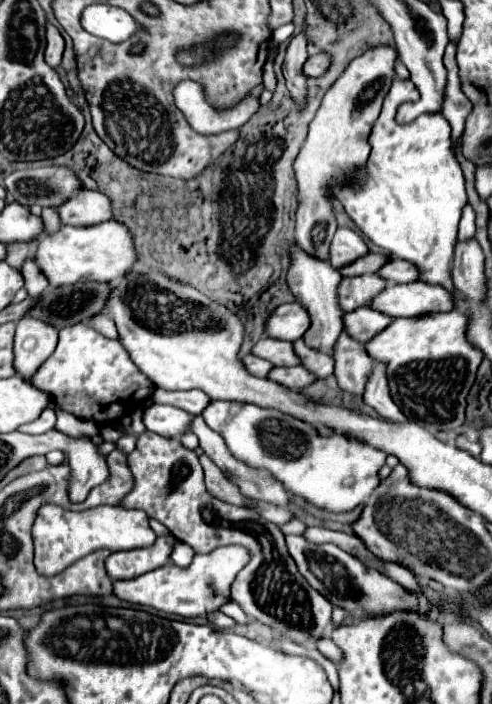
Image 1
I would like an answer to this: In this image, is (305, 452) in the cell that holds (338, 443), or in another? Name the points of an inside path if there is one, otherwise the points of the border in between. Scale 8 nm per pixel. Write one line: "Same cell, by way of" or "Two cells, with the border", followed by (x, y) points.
Same cell, by way of (322, 454)

